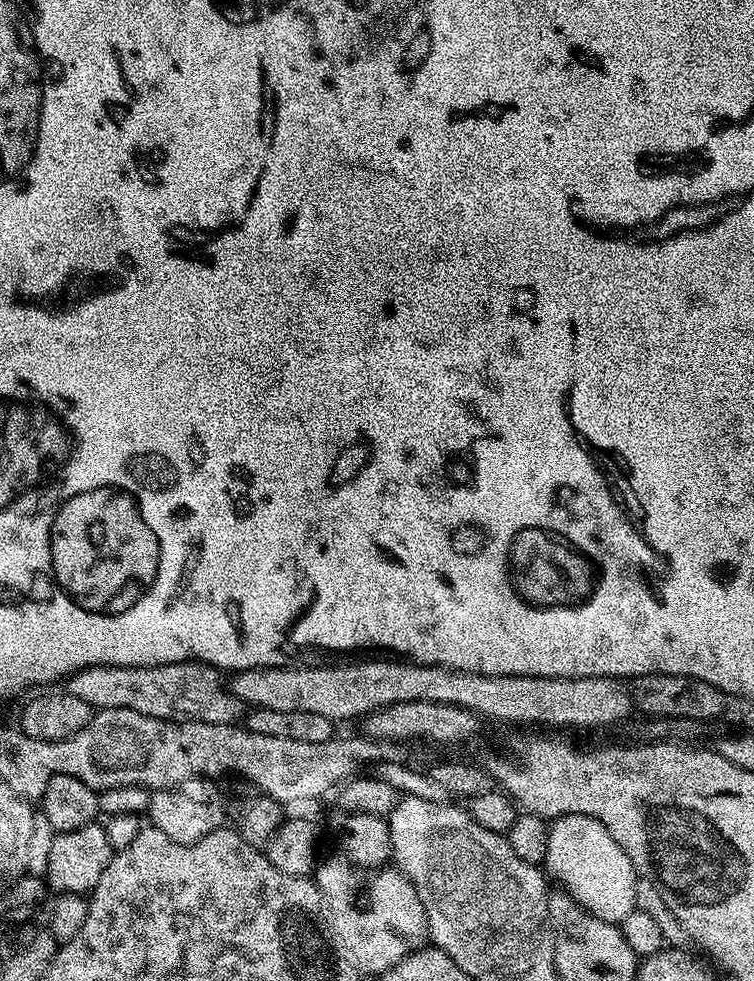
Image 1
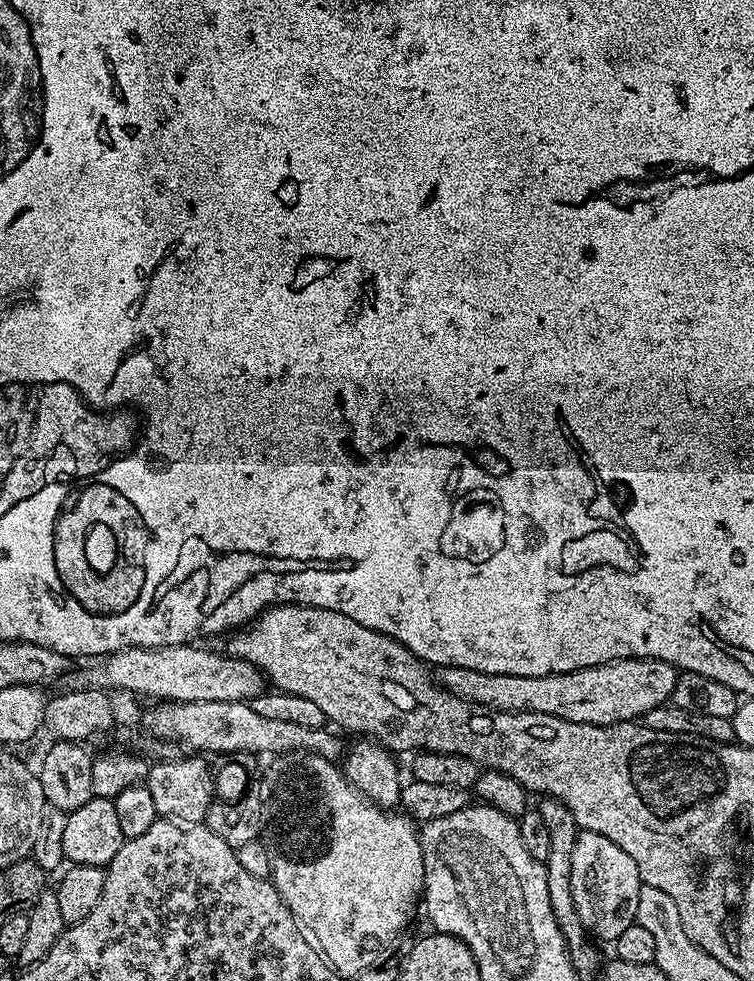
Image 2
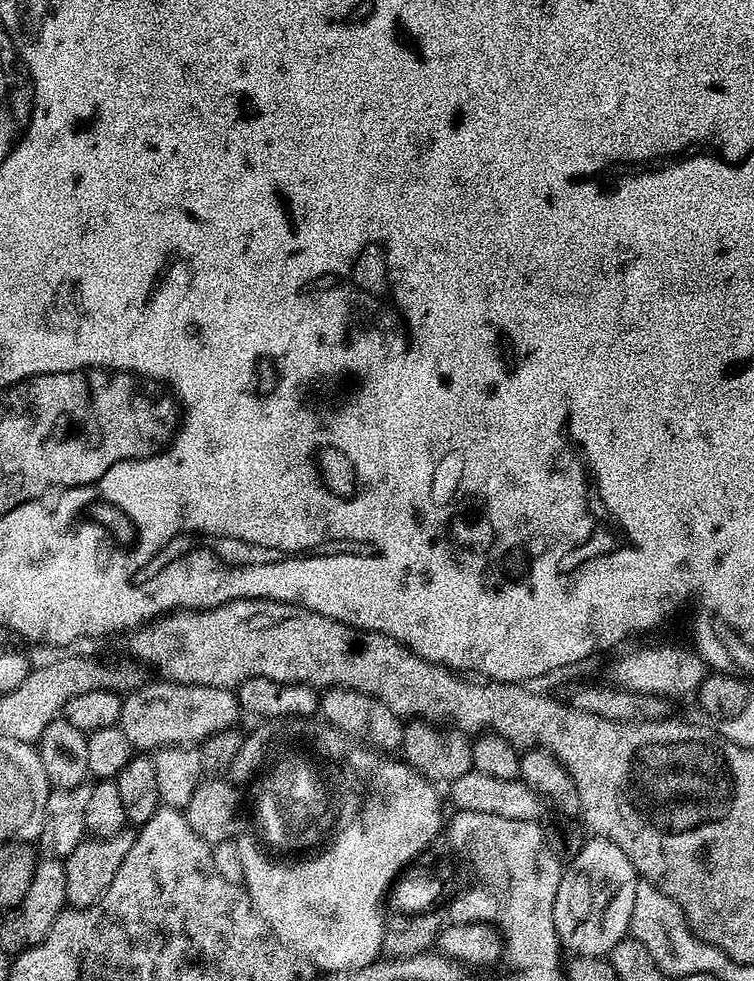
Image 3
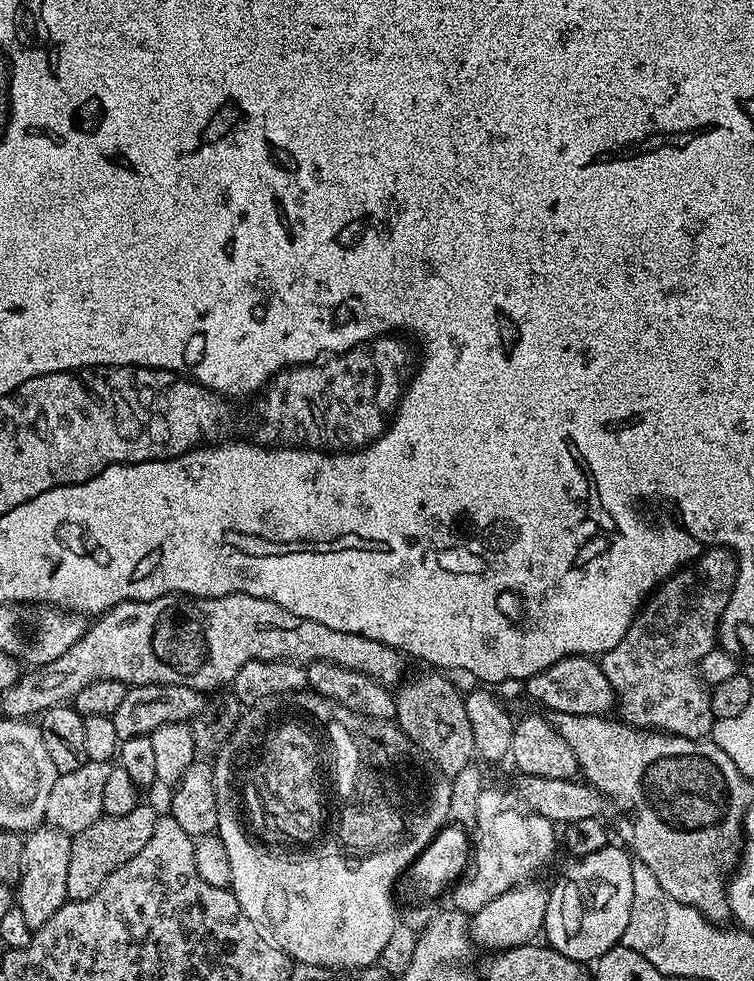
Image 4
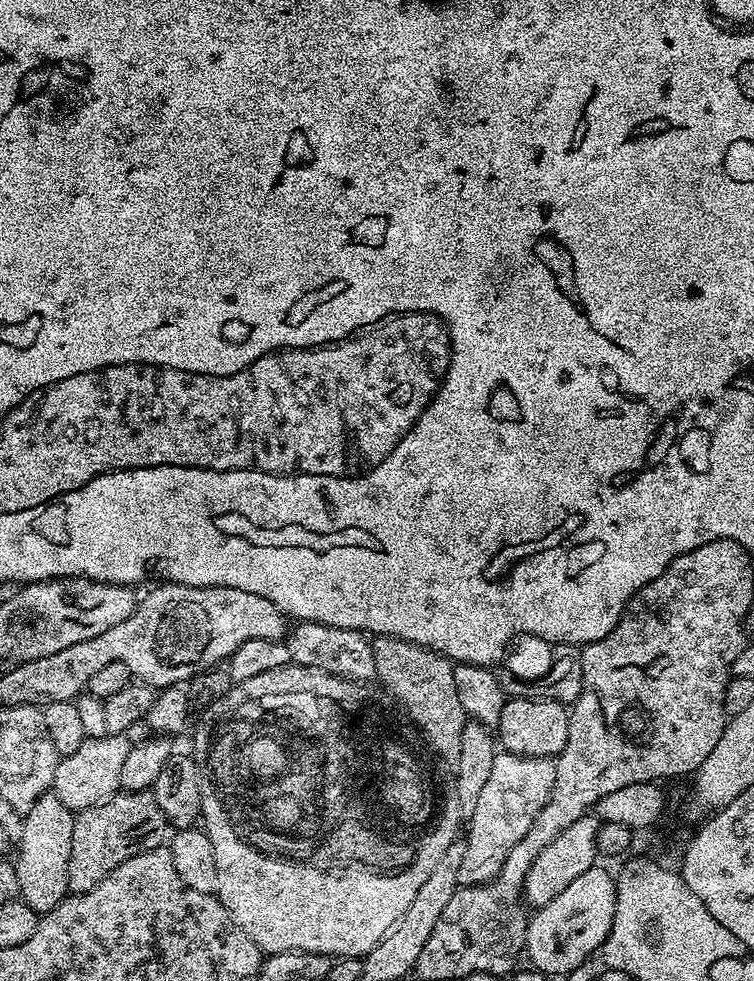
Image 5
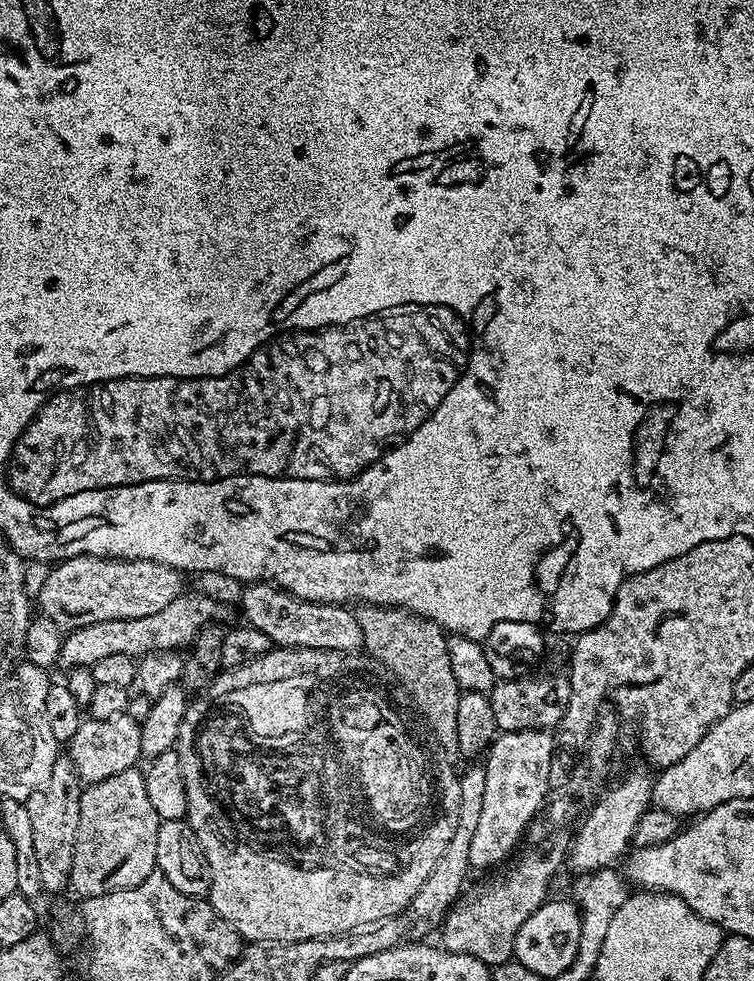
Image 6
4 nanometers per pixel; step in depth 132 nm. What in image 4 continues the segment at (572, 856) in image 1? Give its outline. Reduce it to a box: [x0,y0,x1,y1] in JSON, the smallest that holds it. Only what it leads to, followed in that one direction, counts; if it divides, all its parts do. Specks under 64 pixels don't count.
[542,846,634,962]

